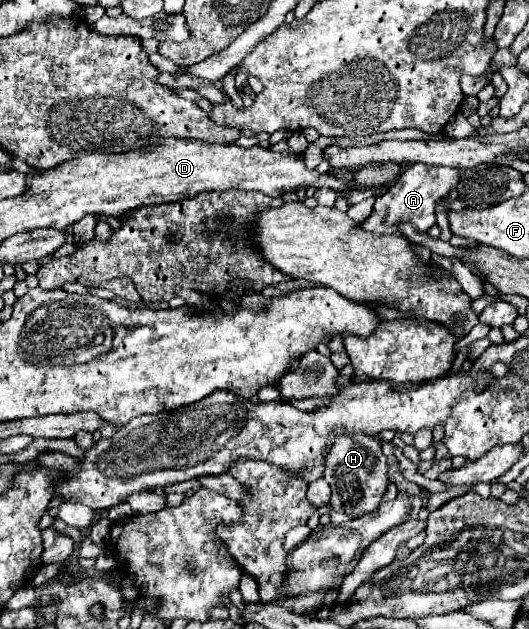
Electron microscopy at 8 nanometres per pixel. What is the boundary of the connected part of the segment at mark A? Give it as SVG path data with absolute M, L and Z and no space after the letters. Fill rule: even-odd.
M413 164L409 166L399 180L375 200L371 216L361 224L365 230L373 234L391 234L399 230L399 224L411 222L417 230L427 232L435 224L435 206L441 198L445 198L451 190L457 188L459 178L465 170L461 168L449 168L449 166L429 166L429 164Z

